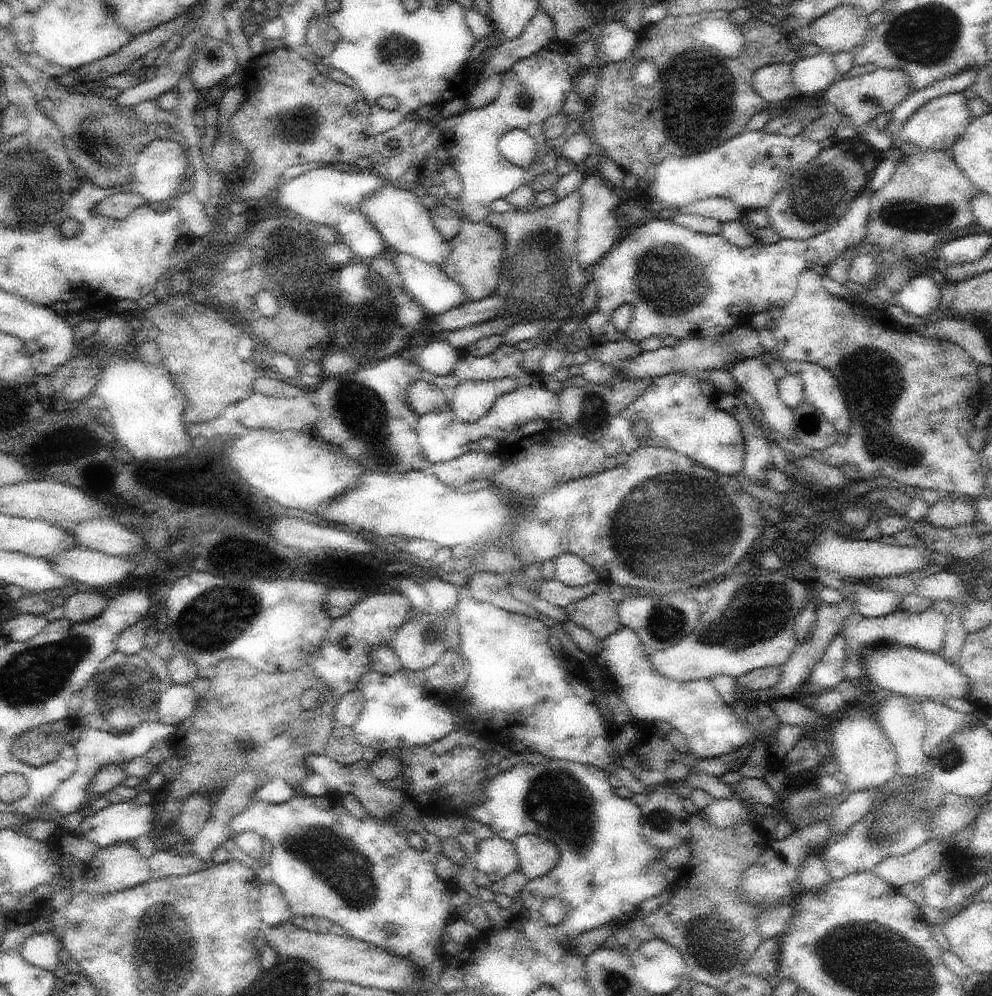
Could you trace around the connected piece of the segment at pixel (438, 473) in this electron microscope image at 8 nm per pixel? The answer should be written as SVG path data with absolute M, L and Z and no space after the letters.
M468 452L452 461L432 464L432 471L438 480L450 488L466 488L471 480L492 478L502 470L504 462L498 454Z

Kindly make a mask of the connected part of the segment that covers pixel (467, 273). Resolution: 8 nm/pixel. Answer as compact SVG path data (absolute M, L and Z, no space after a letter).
M467 219L463 220L462 230L458 232L458 236L449 242L450 256L439 268L446 276L450 276L454 282L460 284L464 294L468 292L466 303L482 301L495 294L494 290L500 284L500 272L504 266L506 254L504 242L506 242L504 232L500 232L498 228L485 221L474 223Z

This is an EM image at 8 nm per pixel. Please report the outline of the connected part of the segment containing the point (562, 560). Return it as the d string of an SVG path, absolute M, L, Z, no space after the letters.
M562 554L554 564L555 580L564 585L582 588L591 582L600 582L596 572L582 558L574 554Z

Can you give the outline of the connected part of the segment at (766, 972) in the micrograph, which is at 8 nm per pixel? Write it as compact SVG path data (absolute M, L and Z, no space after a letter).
M780 934L779 936L761 942L761 946L756 950L754 956L752 956L752 960L746 964L746 972L748 972L748 974L756 974L756 976L760 976L760 978L764 978L764 980L767 980L769 976L774 977L777 975L780 968L780 936L784 936L784 934Z

